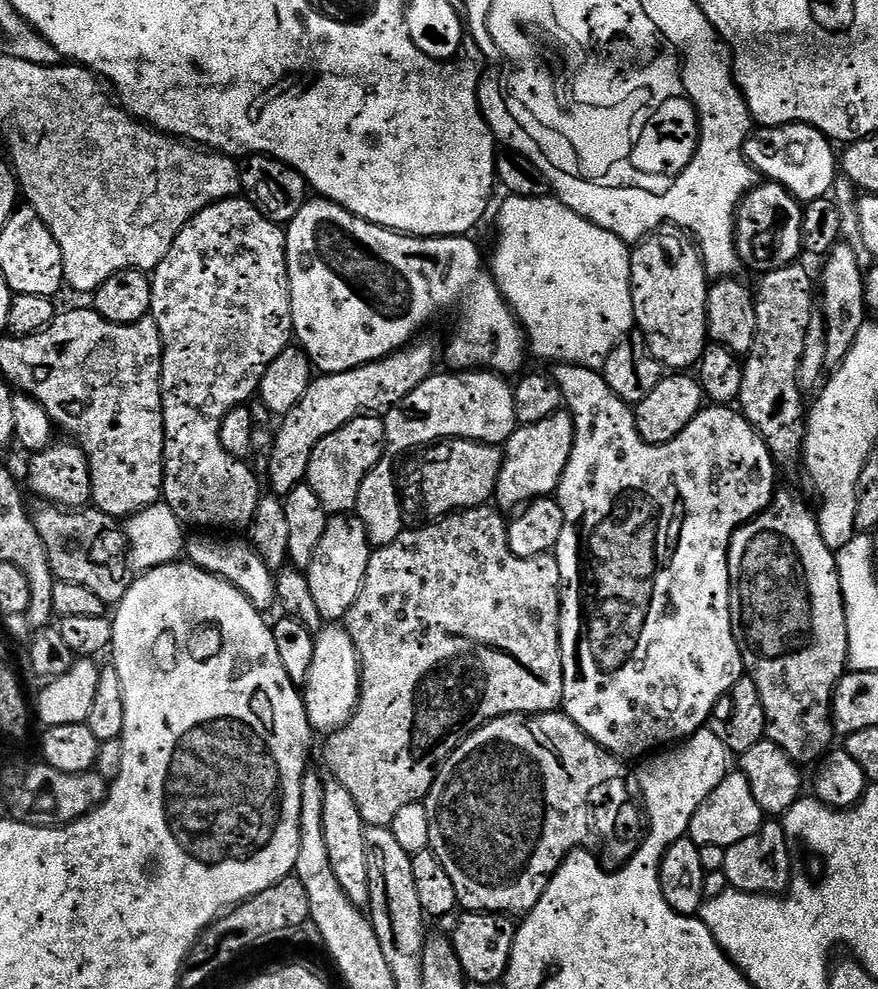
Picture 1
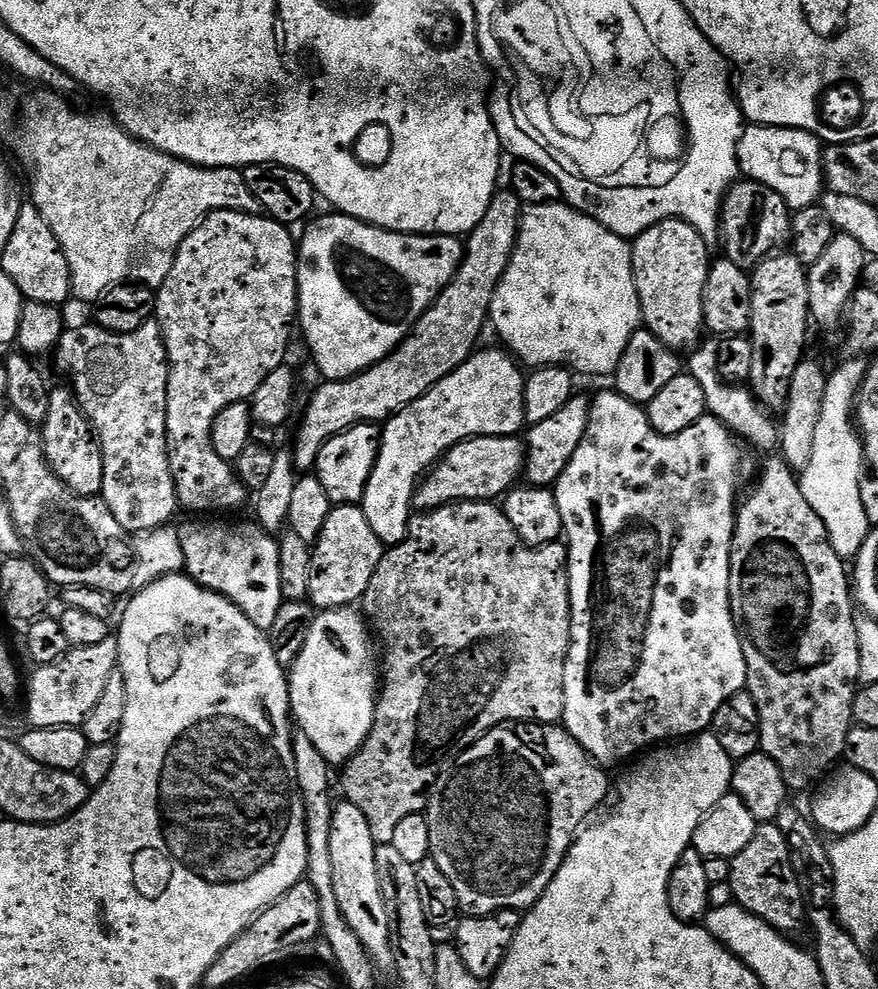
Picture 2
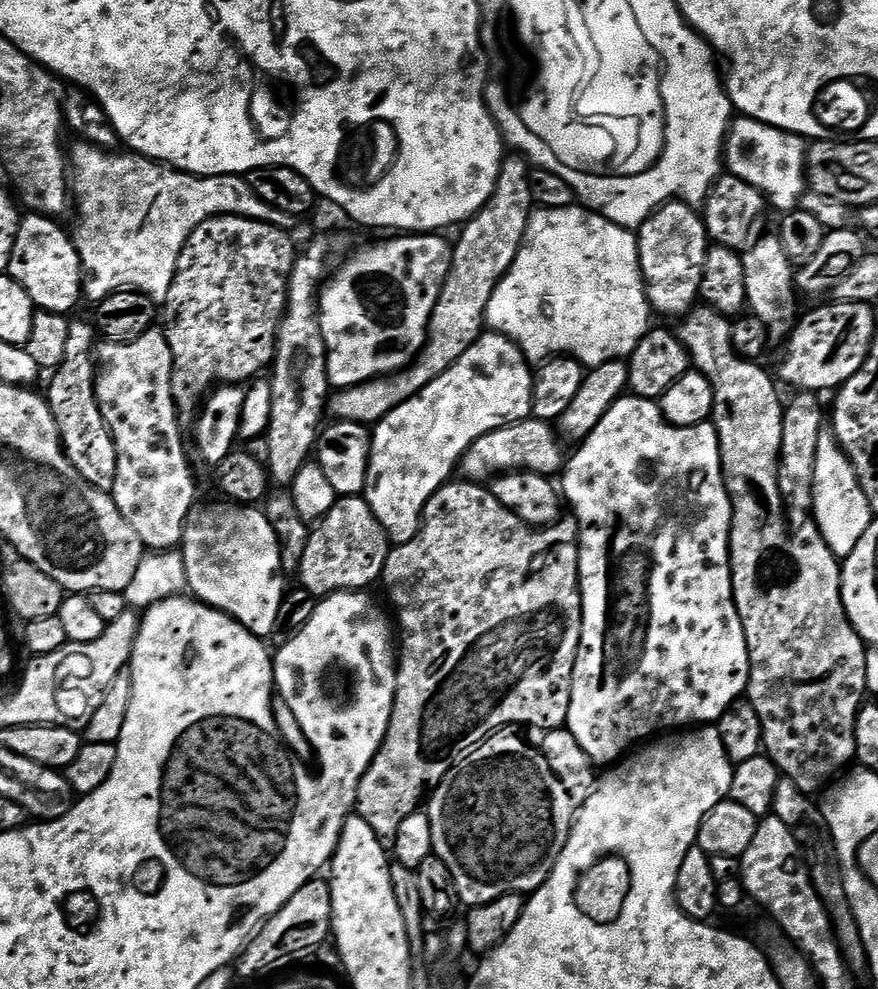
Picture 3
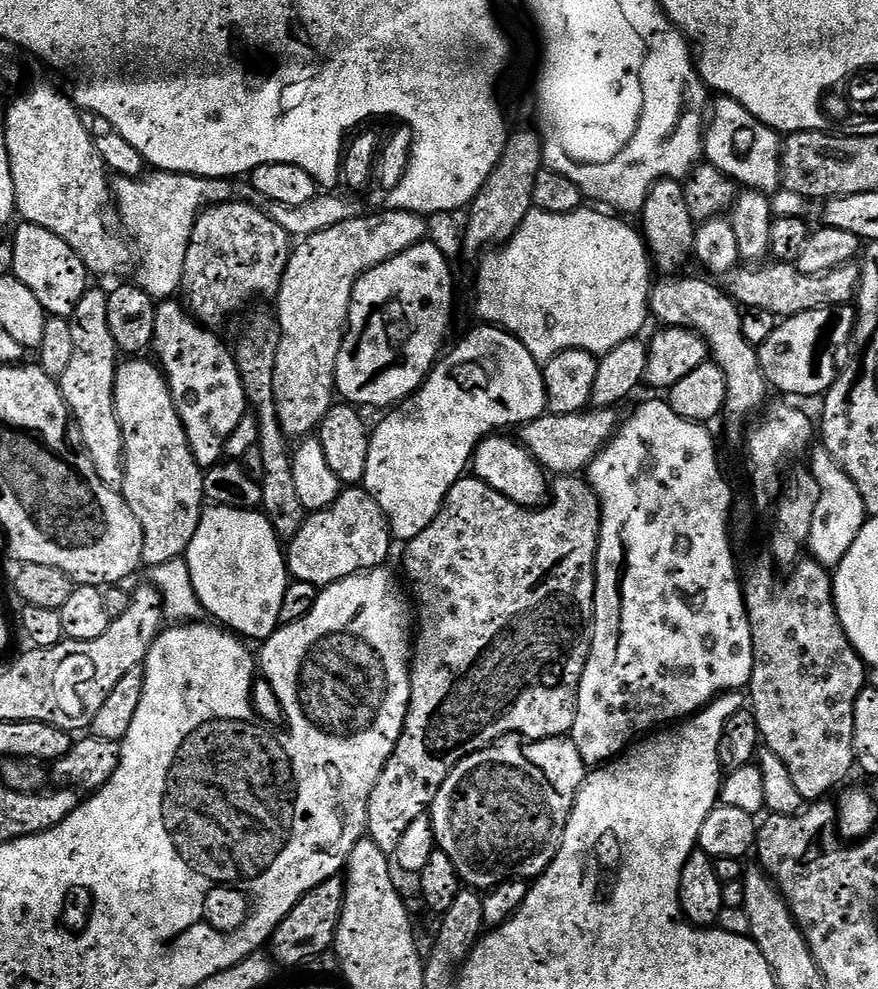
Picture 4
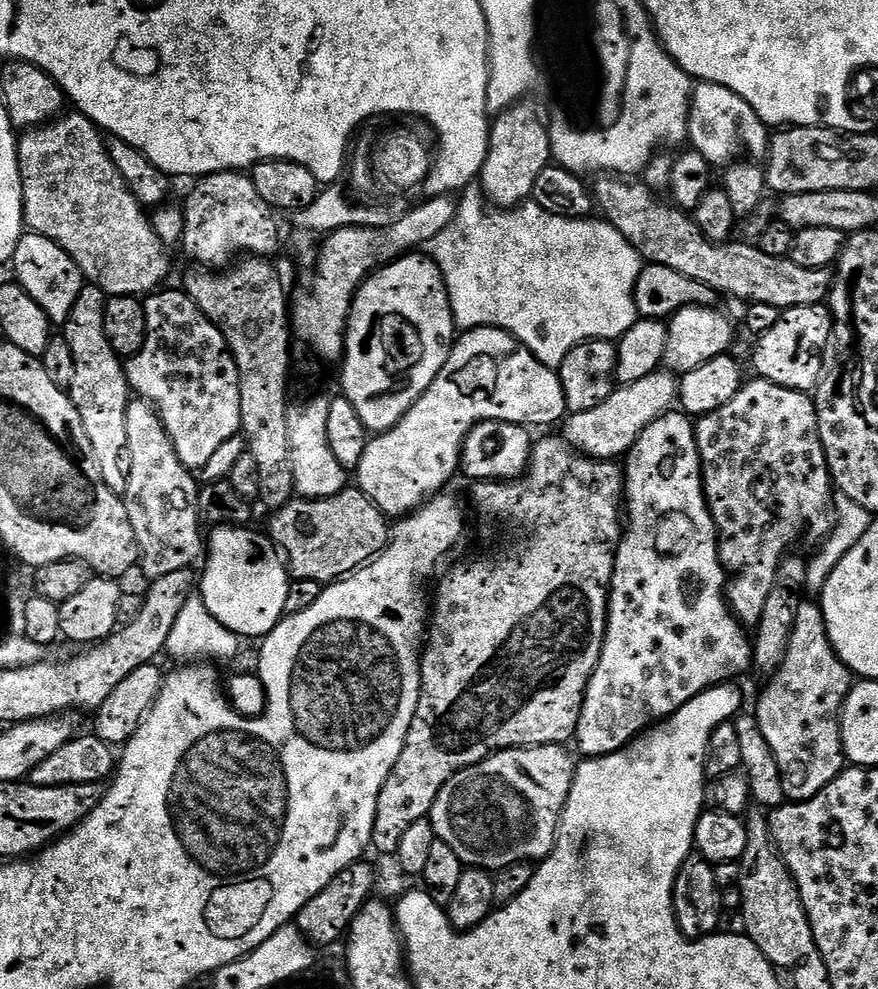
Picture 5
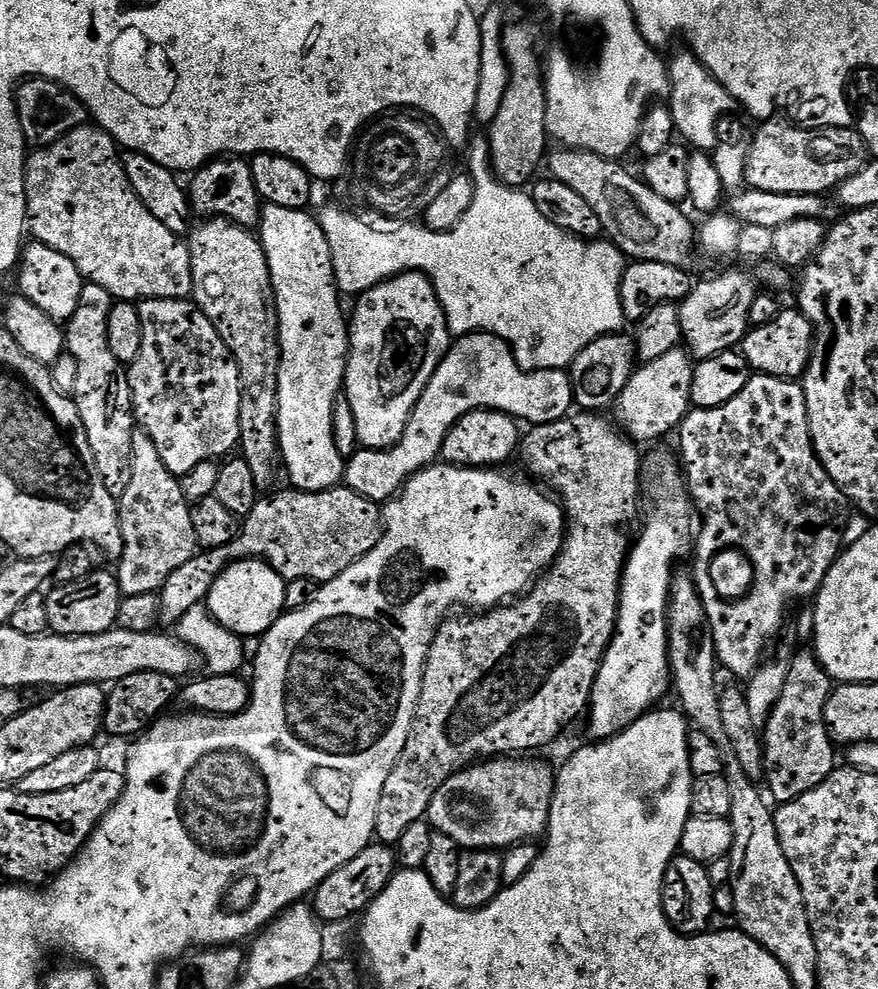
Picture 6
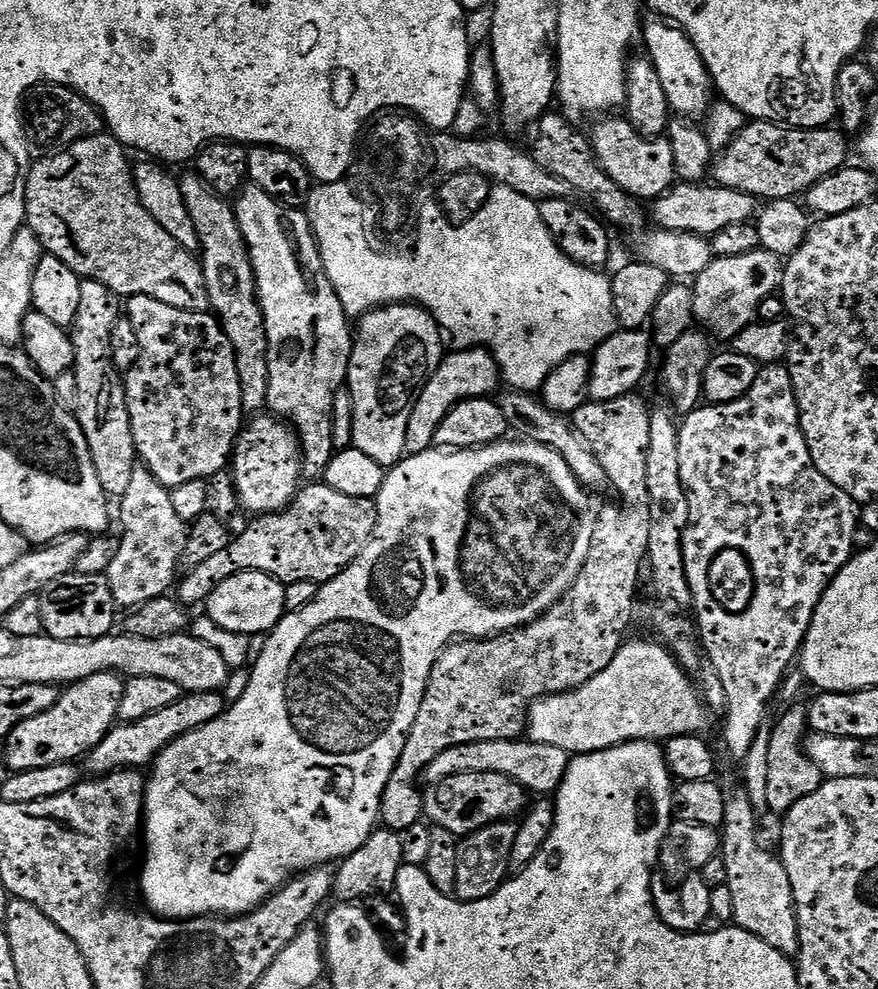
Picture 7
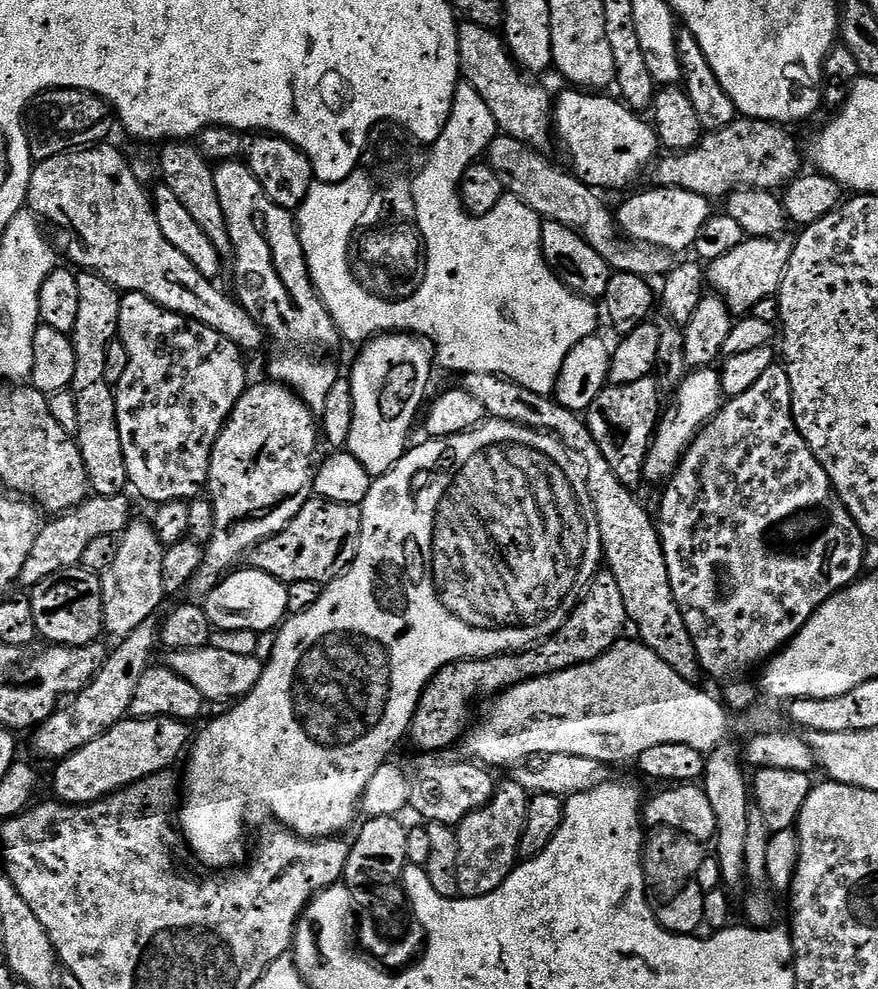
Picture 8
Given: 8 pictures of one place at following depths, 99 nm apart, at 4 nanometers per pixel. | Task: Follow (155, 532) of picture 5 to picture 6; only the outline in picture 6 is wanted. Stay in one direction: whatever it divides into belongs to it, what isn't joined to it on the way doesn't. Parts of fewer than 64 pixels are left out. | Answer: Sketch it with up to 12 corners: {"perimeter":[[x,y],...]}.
{"perimeter":[[134,434],[118,507],[125,597],[159,593],[197,555],[193,505]]}

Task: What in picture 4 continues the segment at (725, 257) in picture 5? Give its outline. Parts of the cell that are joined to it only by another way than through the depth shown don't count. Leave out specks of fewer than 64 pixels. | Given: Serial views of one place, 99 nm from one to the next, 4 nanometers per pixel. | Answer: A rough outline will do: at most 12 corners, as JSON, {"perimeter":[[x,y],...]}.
{"perimeter":[[860,266],[737,267],[726,291],[778,318],[851,305]]}

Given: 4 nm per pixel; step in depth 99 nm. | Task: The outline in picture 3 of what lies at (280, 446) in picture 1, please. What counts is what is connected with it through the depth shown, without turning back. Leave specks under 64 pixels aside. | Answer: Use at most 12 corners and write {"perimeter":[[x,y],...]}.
{"perimeter":[[505,155],[459,229],[428,342],[406,368],[331,393],[375,426],[446,374],[486,328],[524,241],[530,164]]}

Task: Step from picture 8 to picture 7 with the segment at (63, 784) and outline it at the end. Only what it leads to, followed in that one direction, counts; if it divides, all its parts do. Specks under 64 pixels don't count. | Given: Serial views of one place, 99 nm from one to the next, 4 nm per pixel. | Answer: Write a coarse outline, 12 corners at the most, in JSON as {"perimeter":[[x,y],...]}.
{"perimeter":[[220,692],[181,694],[87,753],[89,773],[151,765],[224,712]]}

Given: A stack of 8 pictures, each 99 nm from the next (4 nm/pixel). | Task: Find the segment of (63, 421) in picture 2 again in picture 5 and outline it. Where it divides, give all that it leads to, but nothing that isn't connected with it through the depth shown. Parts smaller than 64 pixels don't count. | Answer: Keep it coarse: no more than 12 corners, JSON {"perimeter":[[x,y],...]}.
{"perimeter":[[78,294],[62,335],[70,395],[106,486],[128,485],[128,374],[106,294]]}

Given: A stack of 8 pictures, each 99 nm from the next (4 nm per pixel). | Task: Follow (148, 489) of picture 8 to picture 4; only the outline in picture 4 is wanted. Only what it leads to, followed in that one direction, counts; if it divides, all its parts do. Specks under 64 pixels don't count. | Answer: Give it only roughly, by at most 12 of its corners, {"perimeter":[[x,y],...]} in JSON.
{"perimeter":[[175,299],[150,348],[196,465],[221,463],[250,405],[235,355]]}

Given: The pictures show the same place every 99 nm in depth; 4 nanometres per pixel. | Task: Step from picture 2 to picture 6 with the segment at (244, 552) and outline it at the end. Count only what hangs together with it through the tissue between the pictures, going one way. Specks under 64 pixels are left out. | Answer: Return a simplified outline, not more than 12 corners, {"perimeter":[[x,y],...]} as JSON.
{"perimeter":[[265,560],[229,564],[206,607],[241,638],[285,611],[286,581]]}

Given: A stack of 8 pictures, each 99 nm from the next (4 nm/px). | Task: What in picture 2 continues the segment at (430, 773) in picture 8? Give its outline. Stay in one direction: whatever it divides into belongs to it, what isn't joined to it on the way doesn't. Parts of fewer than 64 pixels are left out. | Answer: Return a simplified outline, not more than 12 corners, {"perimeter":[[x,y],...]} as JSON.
{"perimeter":[[559,723],[500,724],[436,777],[461,909],[527,910],[608,792]]}

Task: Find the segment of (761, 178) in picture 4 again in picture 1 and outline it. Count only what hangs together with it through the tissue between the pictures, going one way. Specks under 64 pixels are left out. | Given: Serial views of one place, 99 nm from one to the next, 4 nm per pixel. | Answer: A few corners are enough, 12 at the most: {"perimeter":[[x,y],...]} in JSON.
{"perimeter":[[808,124],[761,127],[744,156],[801,202],[831,193],[833,141]]}

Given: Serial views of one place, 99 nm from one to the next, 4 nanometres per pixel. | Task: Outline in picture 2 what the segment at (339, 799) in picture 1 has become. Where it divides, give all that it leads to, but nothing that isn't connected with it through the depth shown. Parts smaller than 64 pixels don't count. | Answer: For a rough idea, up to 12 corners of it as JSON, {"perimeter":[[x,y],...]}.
{"perimeter":[[358,806],[332,809],[332,885],[377,965],[392,935],[377,842]]}

